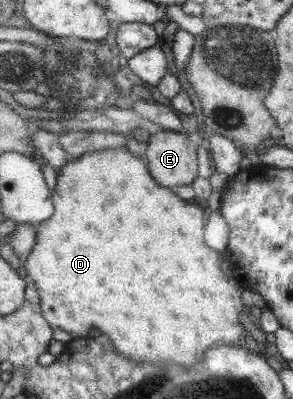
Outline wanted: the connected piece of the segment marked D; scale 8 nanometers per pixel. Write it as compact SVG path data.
M114 148L92 150L83 153L79 158L67 159L55 177L56 184L51 191L53 203L52 215L41 221L34 230L34 241L27 251L26 259L22 262L24 273L35 283L42 317L53 329L58 327L69 333L72 338L84 337L92 328L98 330L101 335L107 337L118 355L130 357L138 363L158 363L158 361L170 361L178 365L194 365L194 361L202 361L205 351L212 346L223 346L236 343L238 335L244 335L244 331L238 325L238 313L243 311L243 303L238 299L238 289L234 281L228 281L222 271L218 269L218 254L210 249L202 241L202 229L204 229L204 215L194 203L184 201L174 193L174 189L160 187L146 171L144 163L134 157L126 148Z

